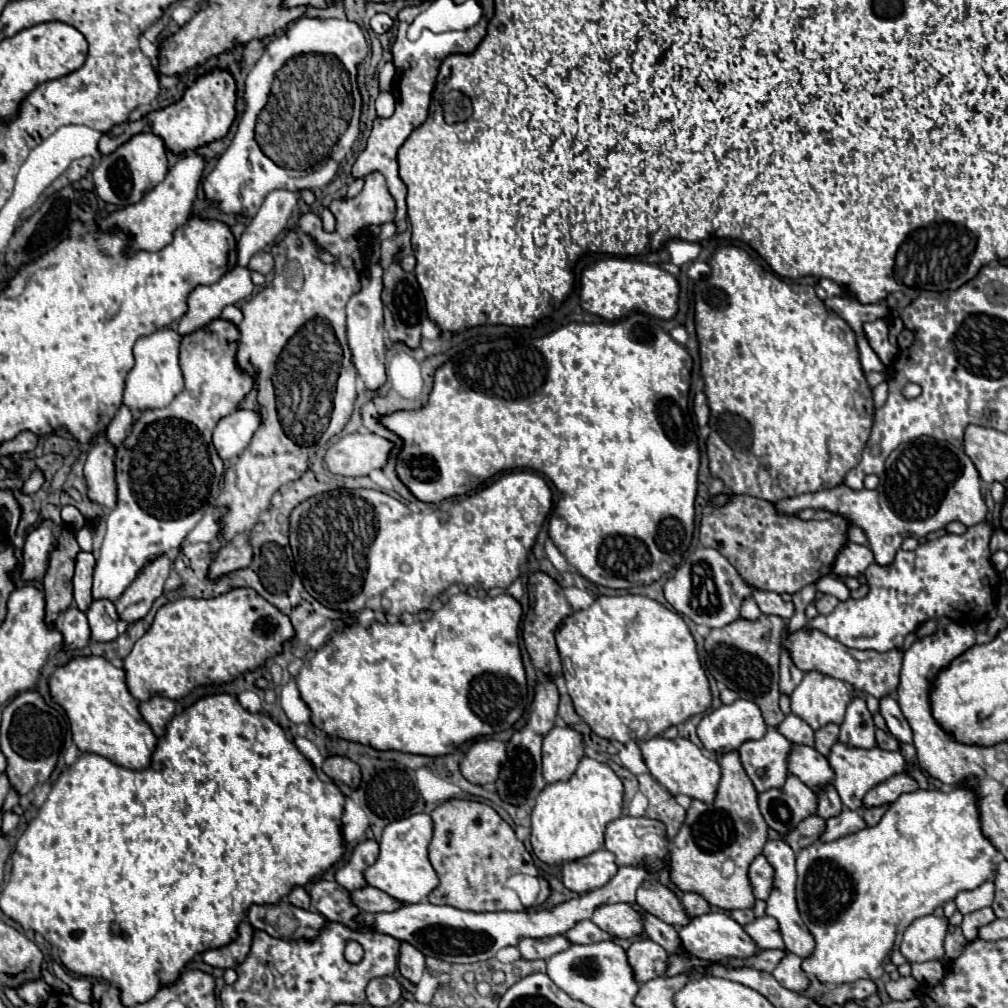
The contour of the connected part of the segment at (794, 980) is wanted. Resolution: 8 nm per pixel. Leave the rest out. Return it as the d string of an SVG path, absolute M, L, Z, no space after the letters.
M786 951L784 959L782 959L782 961L778 963L778 967L772 971L774 979L776 979L782 987L786 987L786 989L790 989L790 991L802 991L802 989L806 989L806 987L808 987L808 977L806 977L806 973L800 969L800 963L802 963L802 959L800 959L798 955Z

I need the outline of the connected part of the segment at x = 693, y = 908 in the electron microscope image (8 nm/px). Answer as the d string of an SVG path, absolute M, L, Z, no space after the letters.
M684 893L682 897L682 907L686 911L686 915L692 919L692 917L698 917L698 915L704 915L710 911L710 905L706 903L704 897L700 897L698 893Z

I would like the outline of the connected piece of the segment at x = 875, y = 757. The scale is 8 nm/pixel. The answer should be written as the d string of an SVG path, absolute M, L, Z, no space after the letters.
M836 741L830 749L830 755L828 755L828 763L834 771L834 779L832 779L832 785L836 787L842 803L850 809L860 809L862 807L862 799L866 795L868 789L872 789L874 785L886 781L890 775L896 775L902 771L904 767L904 757L900 753L896 753L896 757L892 759L894 755L892 753L886 753L886 751L880 751L880 749L870 749L870 751L862 751L860 747L848 747L840 741Z

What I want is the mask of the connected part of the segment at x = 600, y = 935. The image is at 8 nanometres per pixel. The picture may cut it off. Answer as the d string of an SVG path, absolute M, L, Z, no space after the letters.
M578 921L570 931L564 933L570 943L598 943L612 939L606 931L596 927L592 921Z

